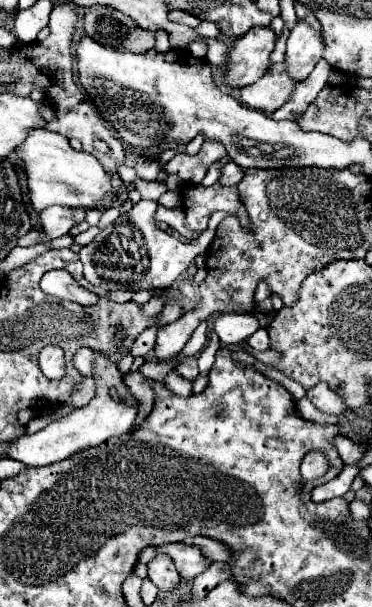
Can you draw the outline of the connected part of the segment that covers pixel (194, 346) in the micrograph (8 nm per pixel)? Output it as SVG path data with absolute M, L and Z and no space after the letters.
M202 321L200 325L196 328L190 341L185 345L185 347L178 354L178 358L184 358L192 356L202 350L207 341L207 323Z

